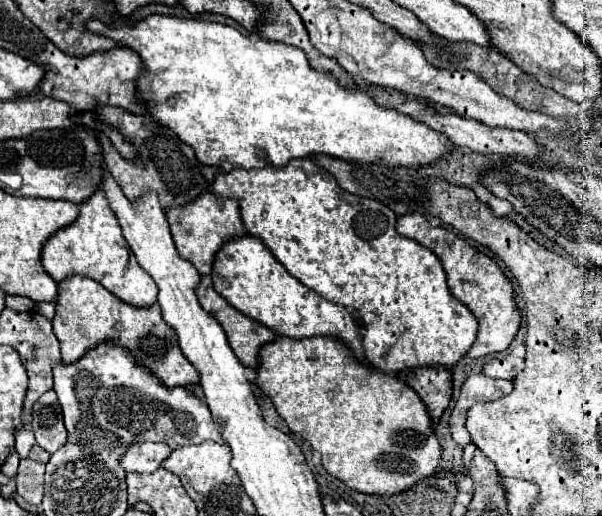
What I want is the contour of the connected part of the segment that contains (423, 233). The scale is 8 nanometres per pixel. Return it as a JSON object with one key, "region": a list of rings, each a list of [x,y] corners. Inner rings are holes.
{"region":[[[420,213],[400,215],[396,221],[396,231],[402,237],[414,239],[438,255],[438,259],[442,261],[444,271],[448,275],[450,293],[458,301],[466,303],[466,307],[478,319],[478,337],[476,337],[474,345],[470,347],[468,355],[470,357],[484,357],[490,353],[506,351],[510,347],[510,343],[514,341],[518,329],[520,329],[522,317],[520,317],[520,311],[518,311],[518,305],[514,299],[512,283],[502,273],[502,269],[496,265],[496,261],[492,261],[488,255],[474,249],[470,243],[460,239],[456,233],[452,233],[444,227],[432,227],[426,221],[426,217]]]}

